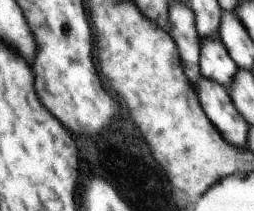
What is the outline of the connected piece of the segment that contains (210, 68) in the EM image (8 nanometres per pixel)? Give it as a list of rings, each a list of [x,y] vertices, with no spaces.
[[[217,35],[199,39],[199,43],[200,61],[198,63],[201,76],[228,89],[236,75],[237,67],[229,53],[226,53],[225,45],[222,45]]]

